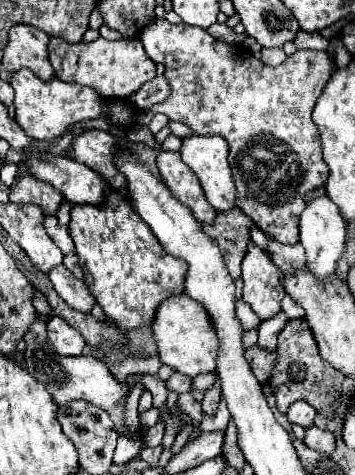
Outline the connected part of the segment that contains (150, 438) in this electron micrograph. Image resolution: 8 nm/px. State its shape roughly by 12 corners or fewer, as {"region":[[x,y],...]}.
{"region":[[159,418],[150,427],[142,441],[147,447],[162,443],[165,425]]}

